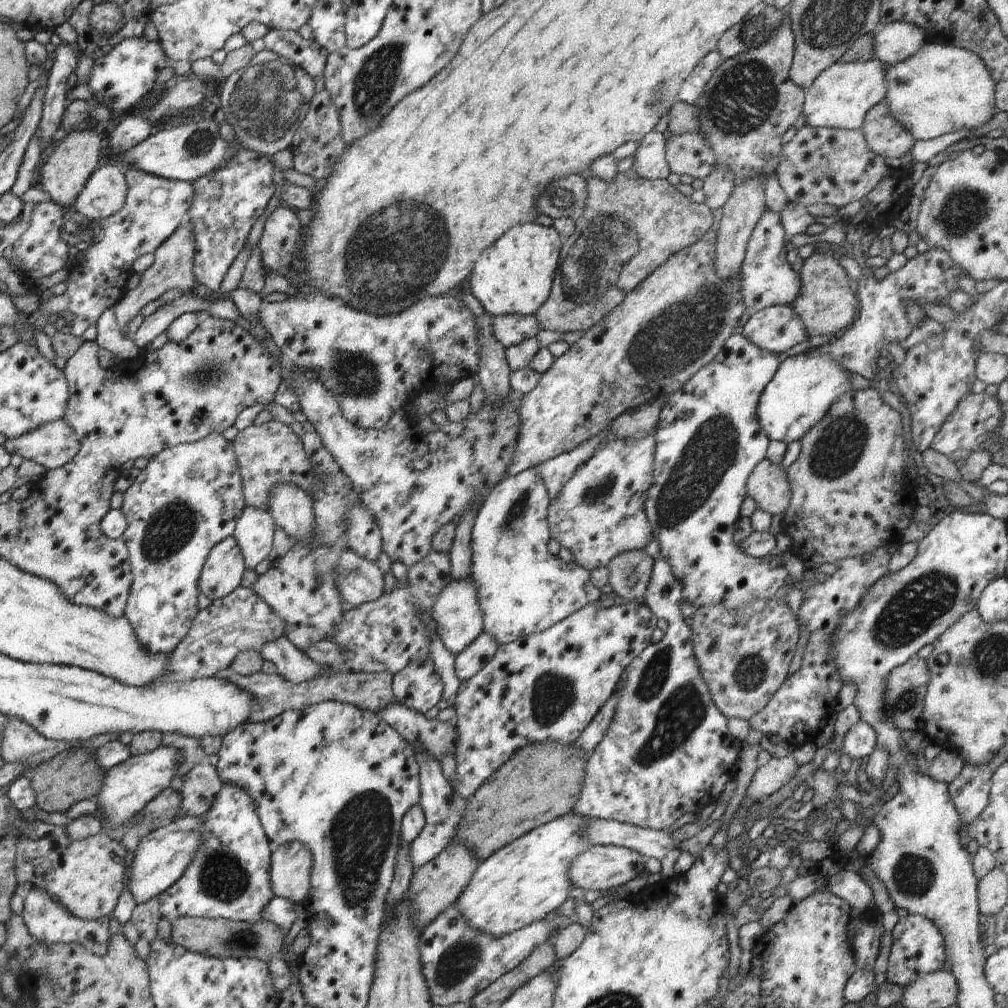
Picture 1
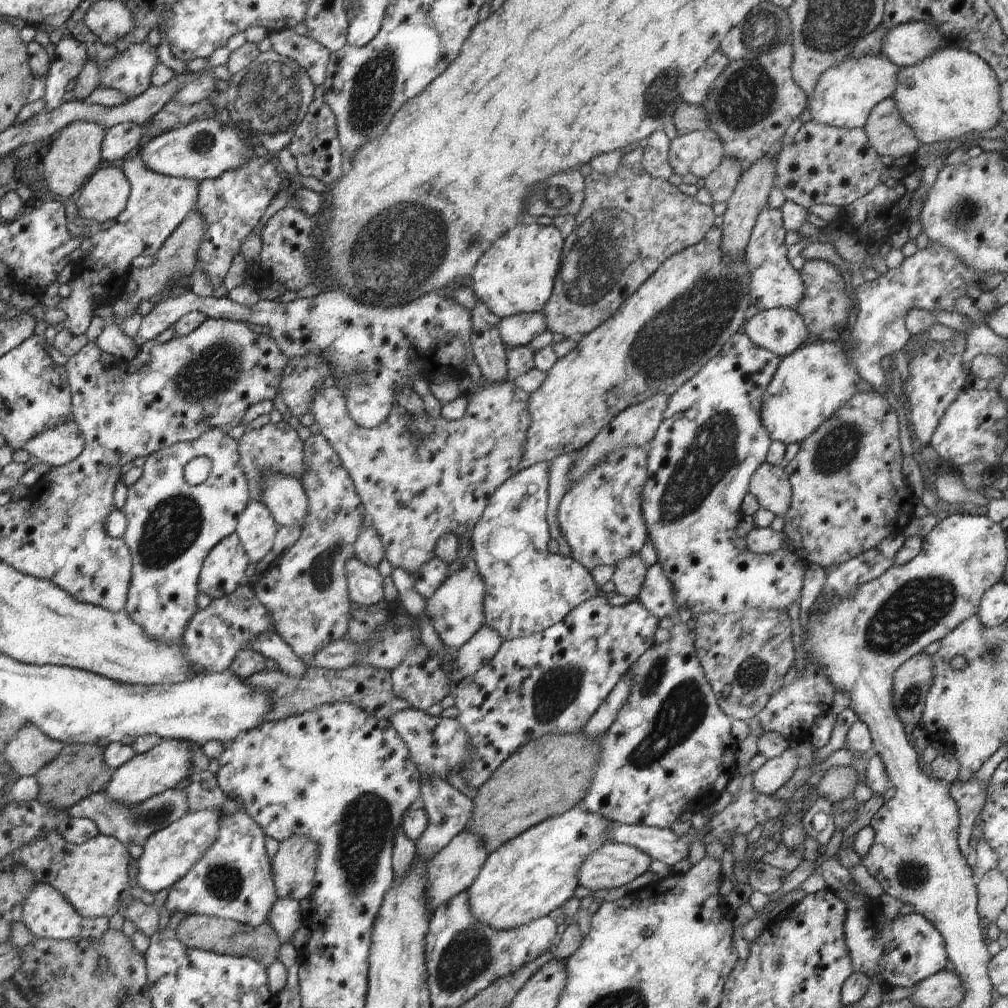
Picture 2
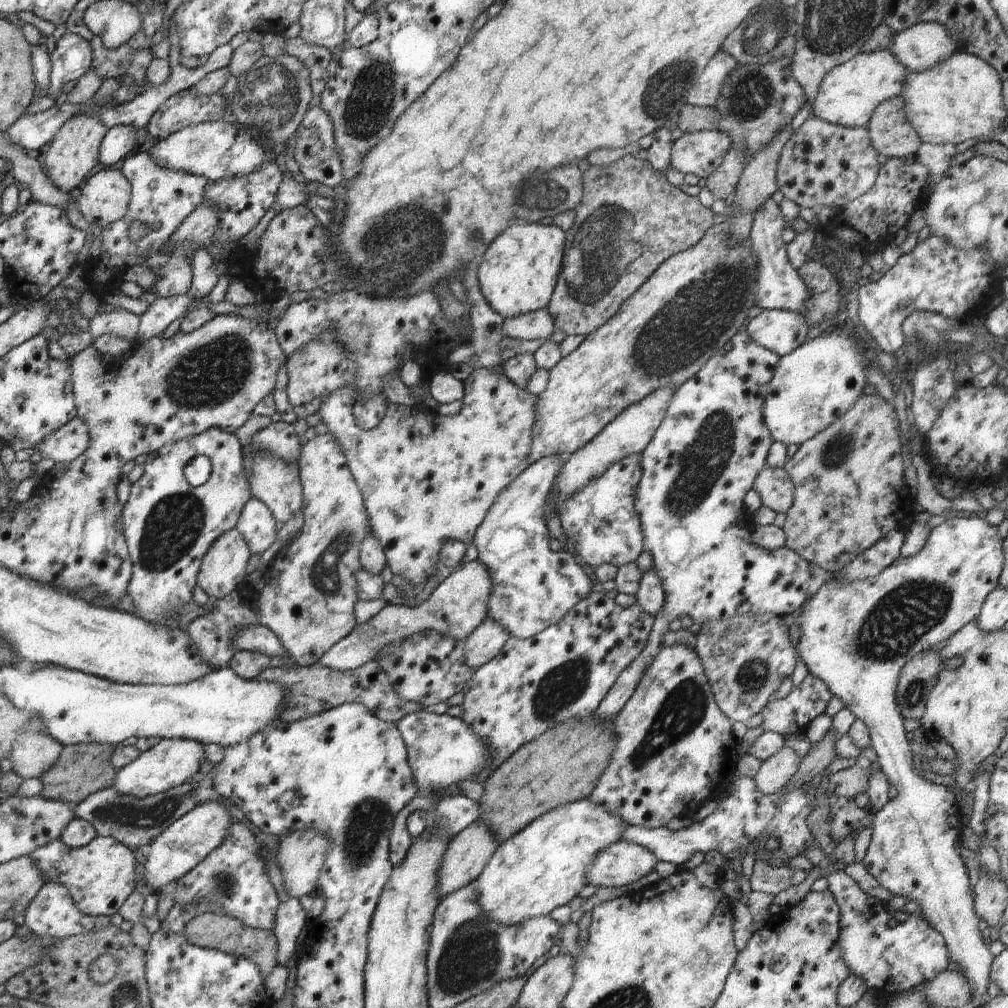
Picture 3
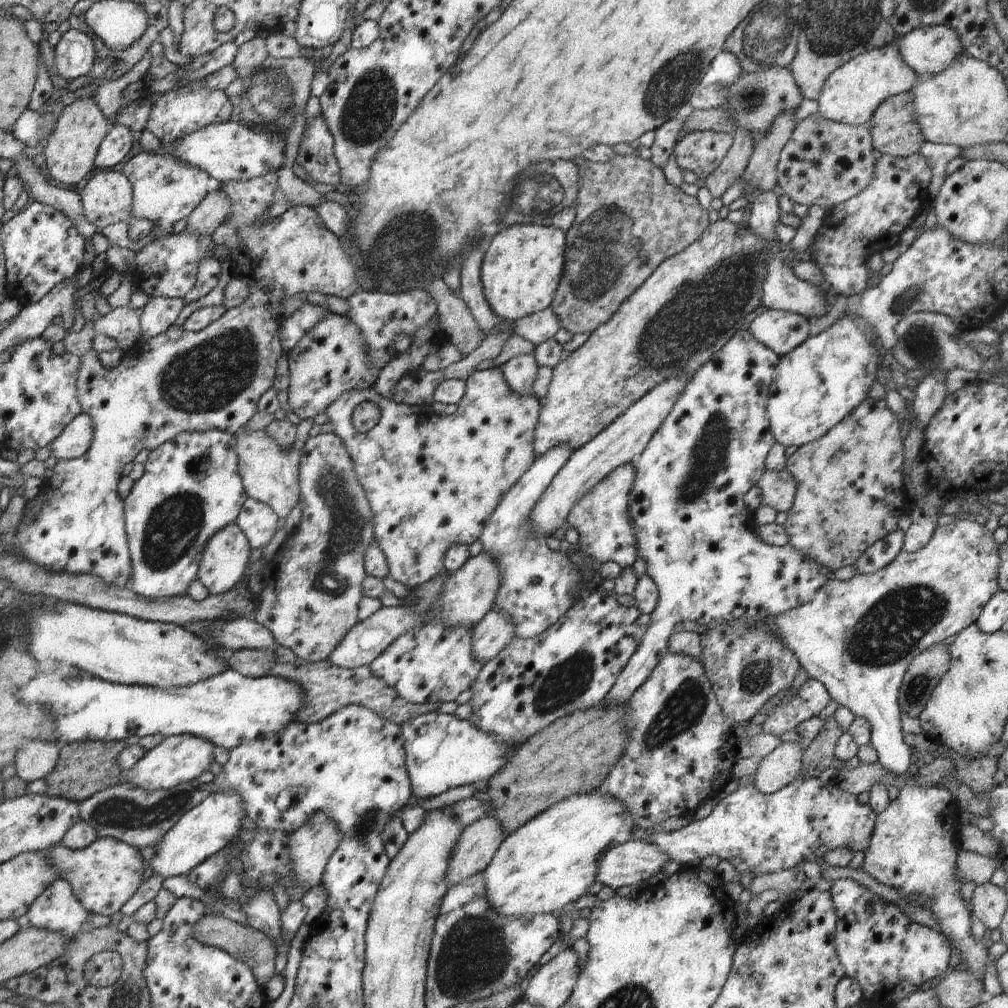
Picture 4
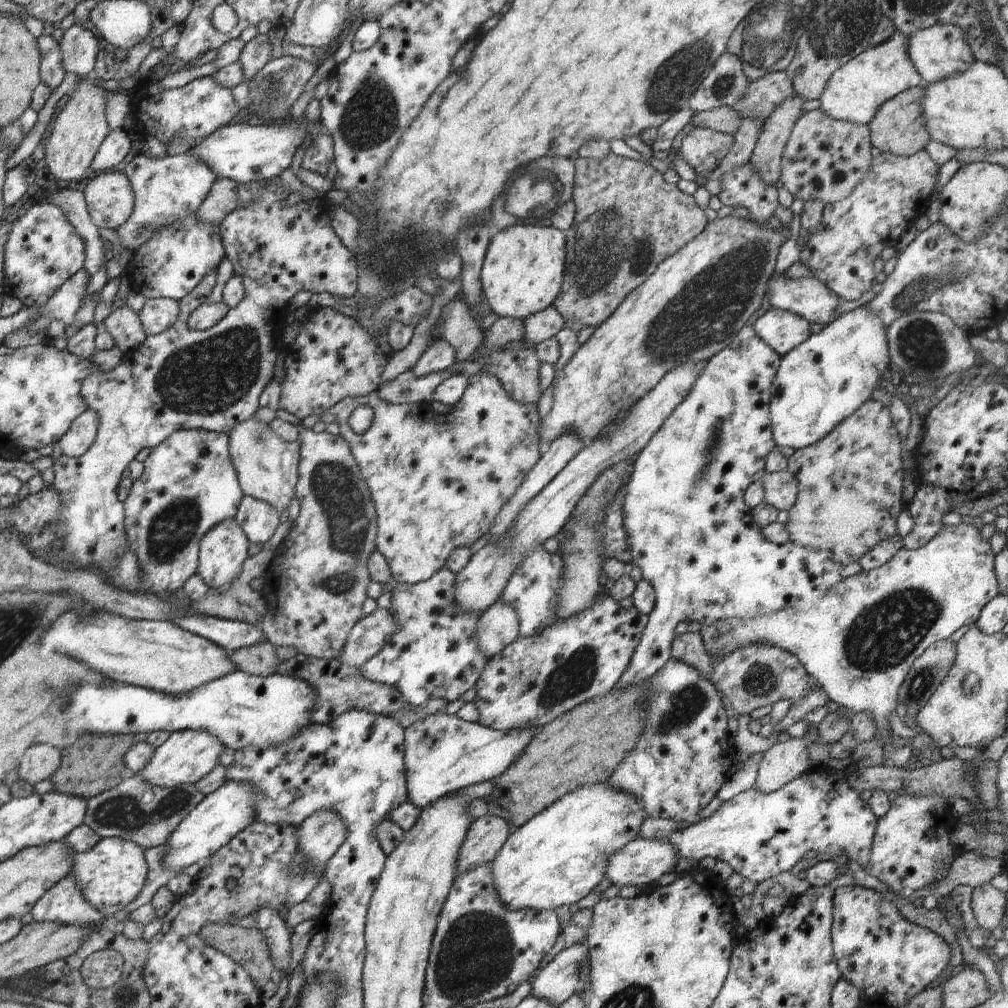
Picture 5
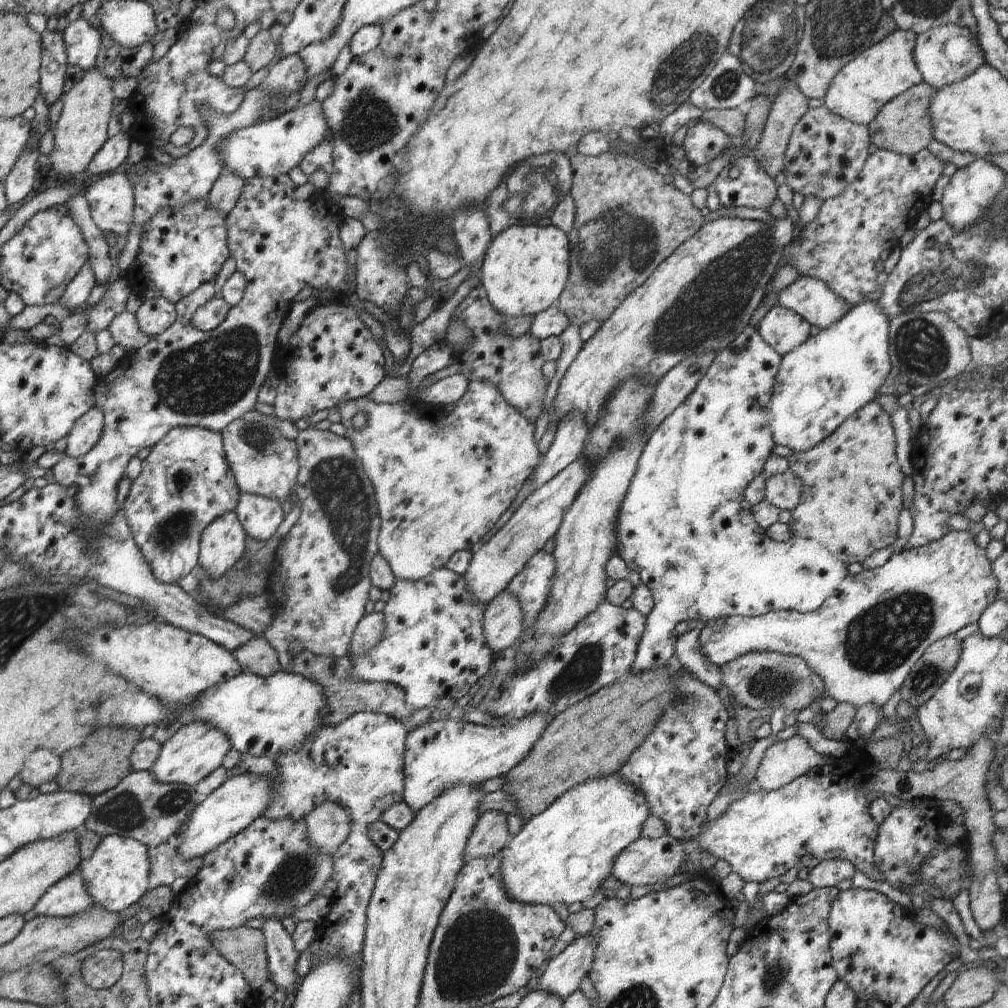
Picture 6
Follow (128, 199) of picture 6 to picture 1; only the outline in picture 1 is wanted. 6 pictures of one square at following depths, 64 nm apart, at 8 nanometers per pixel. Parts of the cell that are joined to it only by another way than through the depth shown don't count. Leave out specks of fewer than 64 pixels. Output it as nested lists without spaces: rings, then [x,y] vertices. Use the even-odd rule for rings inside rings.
[[[107,161],[101,164],[86,181],[72,210],[98,221],[120,212],[128,194],[128,184],[122,169]]]

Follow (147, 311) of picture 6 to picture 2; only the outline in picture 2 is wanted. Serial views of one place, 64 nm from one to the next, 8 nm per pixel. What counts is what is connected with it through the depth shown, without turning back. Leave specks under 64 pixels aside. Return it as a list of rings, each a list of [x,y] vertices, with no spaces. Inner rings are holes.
[[[188,288],[178,297],[168,297],[166,300],[154,304],[152,312],[143,316],[138,334],[133,339],[141,347],[192,311],[202,312],[212,319],[228,319],[270,326],[270,336],[274,338],[278,348],[288,359],[304,358],[308,352],[314,352],[320,358],[326,358],[332,368],[332,376],[326,378],[324,384],[328,387],[340,388],[344,392],[344,400],[350,418],[365,429],[376,428],[388,418],[392,404],[396,403],[396,394],[402,388],[411,388],[412,378],[418,376],[430,383],[434,376],[444,374],[444,376],[452,376],[460,381],[469,374],[469,367],[472,364],[470,309],[464,305],[460,306],[452,296],[438,295],[436,291],[428,292],[404,306],[368,306],[338,288],[328,288],[328,290],[323,289],[314,298],[298,298],[287,303],[260,299],[252,308],[246,308],[246,306],[232,302],[227,296],[219,299],[201,297]]]

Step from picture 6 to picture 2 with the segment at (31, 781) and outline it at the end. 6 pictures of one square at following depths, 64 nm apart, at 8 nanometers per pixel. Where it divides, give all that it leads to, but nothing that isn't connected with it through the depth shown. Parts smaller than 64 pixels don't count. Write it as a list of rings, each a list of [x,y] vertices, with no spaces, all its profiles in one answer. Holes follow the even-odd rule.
[[[24,723],[4,750],[4,758],[18,777],[35,777],[46,764],[52,762],[65,747],[63,742],[48,738],[40,728]]]

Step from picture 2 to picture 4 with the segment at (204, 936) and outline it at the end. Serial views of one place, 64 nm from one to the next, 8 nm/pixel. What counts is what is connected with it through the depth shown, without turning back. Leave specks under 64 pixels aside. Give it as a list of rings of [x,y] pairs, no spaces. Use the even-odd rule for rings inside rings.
[[[221,914],[206,915],[194,924],[192,938],[200,944],[223,950],[230,954],[232,958],[248,964],[250,970],[254,972],[254,978],[256,978],[258,984],[266,984],[275,975],[276,946],[267,934],[252,928],[250,925],[243,926]]]

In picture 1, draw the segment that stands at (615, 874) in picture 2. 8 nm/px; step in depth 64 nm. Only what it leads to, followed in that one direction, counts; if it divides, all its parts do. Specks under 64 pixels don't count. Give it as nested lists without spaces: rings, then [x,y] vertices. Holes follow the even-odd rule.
[[[594,845],[574,858],[574,862],[568,870],[568,878],[570,878],[573,887],[603,892],[622,886],[622,884],[640,876],[642,872],[646,871],[647,859],[642,854],[622,846]]]

